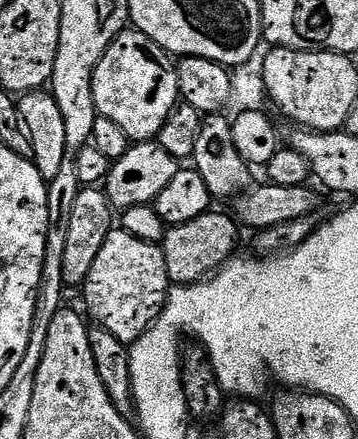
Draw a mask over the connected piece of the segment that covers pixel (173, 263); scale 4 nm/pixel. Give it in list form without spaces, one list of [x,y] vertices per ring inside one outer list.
[[[211,209],[194,221],[176,225],[165,232],[160,246],[171,284],[201,283],[235,254],[234,242],[238,239],[239,228],[235,220],[229,214],[226,215]]]

